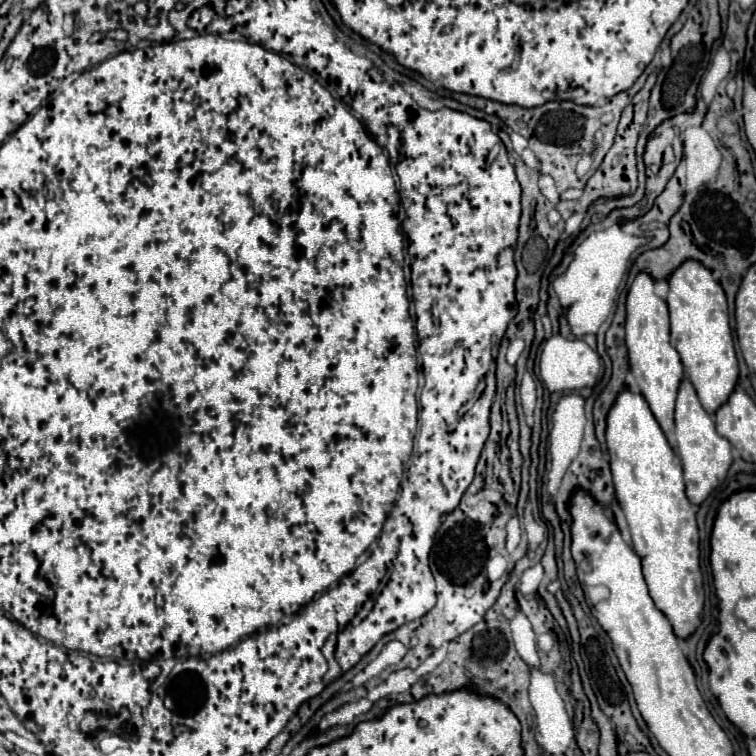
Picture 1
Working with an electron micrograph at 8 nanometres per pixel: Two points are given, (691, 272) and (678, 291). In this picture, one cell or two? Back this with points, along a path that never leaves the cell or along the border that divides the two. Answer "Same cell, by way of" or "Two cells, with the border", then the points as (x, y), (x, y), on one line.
Same cell, by way of (680, 277)

